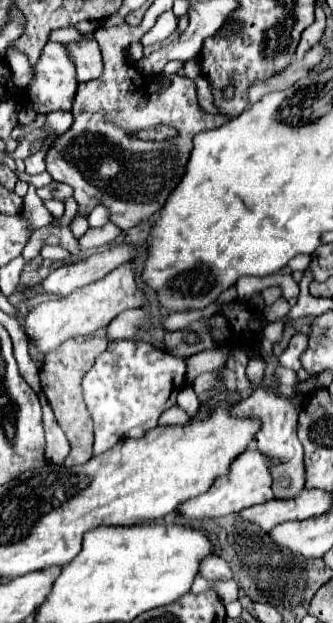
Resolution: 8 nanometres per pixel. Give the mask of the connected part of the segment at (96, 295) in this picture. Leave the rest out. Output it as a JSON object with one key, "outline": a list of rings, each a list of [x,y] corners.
{"outline":[[[130,262],[118,266],[110,274],[106,274],[102,280],[88,284],[74,294],[66,298],[56,298],[38,304],[36,308],[30,310],[30,314],[24,318],[24,332],[28,340],[34,342],[38,354],[46,356],[54,352],[62,342],[68,338],[82,338],[98,332],[100,328],[106,328],[120,312],[130,310],[130,308],[140,308],[144,306],[146,298],[144,294],[136,288],[134,280],[134,266]]]}

